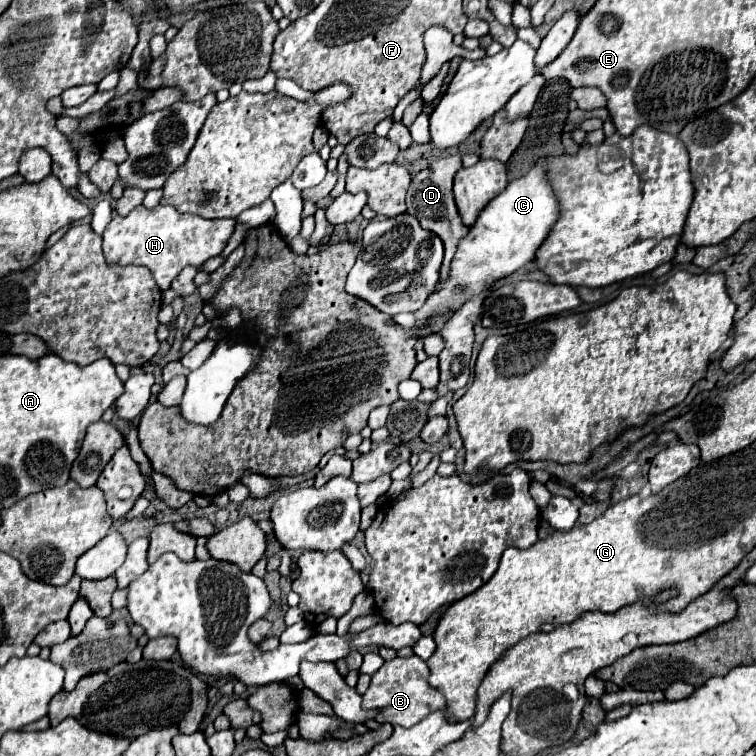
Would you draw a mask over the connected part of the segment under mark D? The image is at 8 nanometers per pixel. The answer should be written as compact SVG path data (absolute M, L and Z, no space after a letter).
M450 155L450 157L438 159L434 163L430 163L426 169L422 169L418 175L412 177L412 183L410 183L410 189L408 189L408 195L406 195L408 213L418 217L420 225L424 229L436 233L444 243L446 255L444 255L444 263L442 263L442 269L440 269L440 283L444 283L450 277L448 275L450 273L450 261L454 259L458 243L470 231L470 227L466 227L462 223L462 217L460 217L456 203L454 203L454 197L452 197L452 179L454 179L458 169L460 169L460 155Z

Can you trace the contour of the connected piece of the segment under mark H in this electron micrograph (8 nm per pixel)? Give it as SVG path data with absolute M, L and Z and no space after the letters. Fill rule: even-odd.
M158 205L156 209L136 207L130 215L116 215L104 231L104 257L118 265L144 265L154 275L154 281L166 291L172 279L186 267L200 267L206 259L220 255L226 247L236 221L234 219L202 219L196 215L178 213L170 205Z

